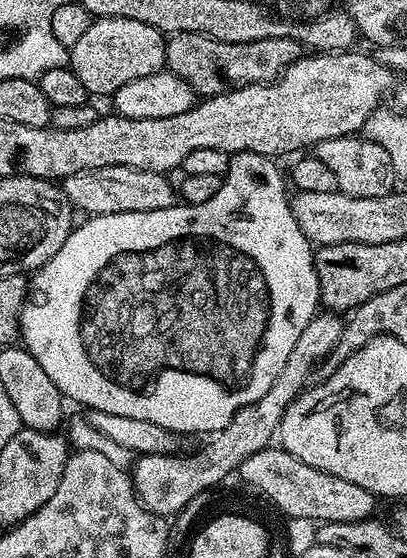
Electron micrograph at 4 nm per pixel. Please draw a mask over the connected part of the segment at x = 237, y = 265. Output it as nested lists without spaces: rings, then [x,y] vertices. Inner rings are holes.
[[[231,152],[228,158],[228,174],[223,176],[218,193],[214,197],[210,197],[210,201],[206,201],[202,205],[177,205],[166,209],[154,209],[150,213],[110,213],[109,215],[94,215],[85,218],[83,220],[85,223],[81,227],[80,224],[73,226],[71,233],[62,245],[62,249],[58,249],[58,253],[54,253],[54,257],[50,257],[50,261],[46,261],[38,270],[31,272],[28,296],[24,298],[24,304],[20,310],[19,338],[22,340],[23,346],[27,347],[29,353],[34,357],[34,361],[38,361],[38,365],[42,365],[42,369],[50,376],[50,381],[54,381],[54,385],[58,385],[60,394],[64,396],[65,400],[72,402],[73,399],[74,402],[81,403],[84,409],[88,411],[118,413],[118,417],[135,417],[138,421],[150,421],[167,431],[177,433],[183,433],[183,431],[216,431],[215,433],[220,433],[223,432],[224,426],[238,413],[238,409],[258,401],[258,397],[262,397],[262,393],[266,393],[266,389],[270,389],[270,385],[274,385],[274,381],[278,381],[278,373],[282,373],[282,368],[286,366],[286,360],[290,358],[290,353],[294,349],[294,345],[297,344],[302,329],[306,329],[306,325],[310,325],[310,321],[318,313],[321,302],[314,245],[308,240],[306,233],[302,233],[302,229],[294,217],[289,192],[284,192],[284,183],[286,187],[285,176],[284,179],[280,176],[276,163],[275,158],[258,153]]]

